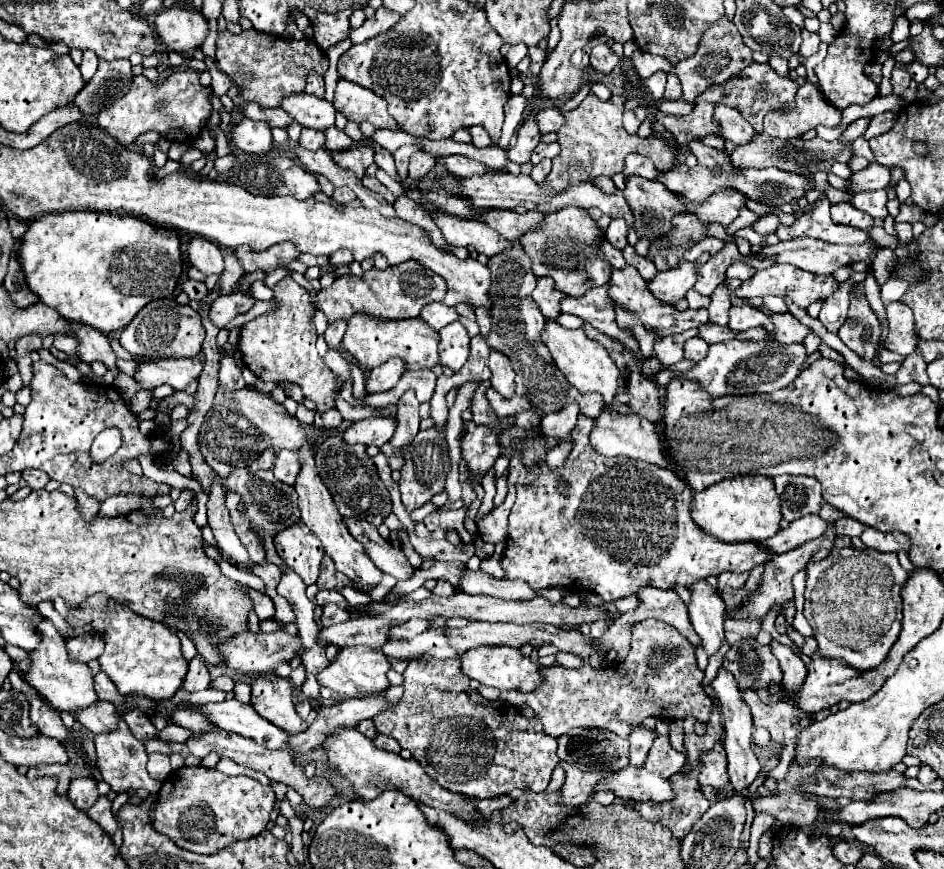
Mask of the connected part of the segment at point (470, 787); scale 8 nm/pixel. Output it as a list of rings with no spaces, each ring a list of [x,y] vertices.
[[[419,656],[419,658],[409,660],[407,670],[403,672],[403,676],[405,676],[405,684],[403,684],[405,694],[403,694],[403,698],[399,700],[399,704],[397,704],[393,710],[375,716],[373,722],[377,724],[377,732],[387,734],[387,736],[393,736],[393,738],[401,744],[401,748],[411,750],[413,758],[423,766],[423,770],[425,770],[437,784],[441,784],[441,786],[443,786],[445,790],[449,790],[449,792],[469,794],[469,796],[477,796],[477,798],[489,798],[489,796],[493,798],[493,796],[509,794],[509,792],[515,790],[515,788],[529,788],[529,790],[533,790],[533,792],[543,792],[543,790],[547,788],[547,784],[549,784],[549,780],[551,780],[551,772],[553,772],[553,768],[555,768],[557,762],[559,762],[559,758],[557,758],[557,740],[551,738],[551,736],[547,736],[547,734],[543,732],[543,726],[541,726],[541,722],[539,722],[537,718],[535,718],[533,722],[527,722],[527,718],[525,718],[515,706],[505,704],[505,702],[501,702],[501,700],[495,700],[495,702],[493,702],[493,700],[487,700],[487,698],[483,698],[477,690],[471,690],[471,686],[469,686],[469,676],[465,676],[465,674],[461,672],[459,660],[437,660],[437,658],[433,658],[433,656]]]

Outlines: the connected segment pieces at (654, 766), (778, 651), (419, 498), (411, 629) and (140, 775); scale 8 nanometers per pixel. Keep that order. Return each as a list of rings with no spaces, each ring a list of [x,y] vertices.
[[[657,738],[657,742],[649,750],[649,756],[647,756],[643,766],[649,772],[657,772],[663,778],[671,778],[673,772],[683,768],[683,764],[685,764],[685,754],[677,752],[671,746],[669,738]]]
[[[773,640],[771,642],[771,650],[777,656],[777,660],[781,664],[781,670],[783,670],[783,688],[789,692],[789,696],[795,696],[797,688],[801,688],[801,684],[805,682],[807,666],[793,652],[791,646],[783,646],[777,640]]]
[[[421,430],[413,444],[403,448],[405,456],[405,466],[401,468],[401,480],[399,480],[399,490],[401,490],[401,500],[405,510],[411,514],[413,510],[421,508],[425,502],[429,502],[435,494],[445,490],[445,476],[449,472],[449,456],[447,456],[447,442],[445,438],[435,430]]]
[[[417,618],[417,620],[409,620],[405,624],[399,624],[397,628],[391,628],[389,634],[397,636],[397,638],[413,638],[413,636],[425,632],[425,630],[429,630],[429,620]]]
[[[123,720],[119,722],[119,728],[117,730],[109,732],[109,734],[95,736],[95,748],[97,748],[99,772],[101,772],[103,780],[111,786],[113,792],[121,794],[121,792],[127,792],[127,790],[139,790],[139,788],[143,788],[149,794],[157,794],[161,790],[161,782],[159,780],[153,780],[147,774],[147,770],[145,770],[147,752],[145,752],[143,742],[139,742],[137,738],[131,736],[129,726]]]

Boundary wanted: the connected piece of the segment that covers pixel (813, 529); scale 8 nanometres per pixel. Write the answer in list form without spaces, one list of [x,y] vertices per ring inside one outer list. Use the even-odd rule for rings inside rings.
[[[819,514],[813,516],[803,516],[795,522],[789,524],[789,528],[779,530],[775,536],[765,540],[765,548],[769,548],[775,554],[783,554],[787,550],[793,550],[809,540],[815,540],[825,532],[829,522],[825,522]]]

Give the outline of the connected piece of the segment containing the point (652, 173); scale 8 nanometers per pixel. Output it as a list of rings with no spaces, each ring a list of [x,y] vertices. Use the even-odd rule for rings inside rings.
[[[629,154],[625,160],[625,170],[623,174],[639,174],[643,178],[657,178],[657,170],[653,168],[653,162],[649,162],[645,156],[637,156],[637,154]]]

